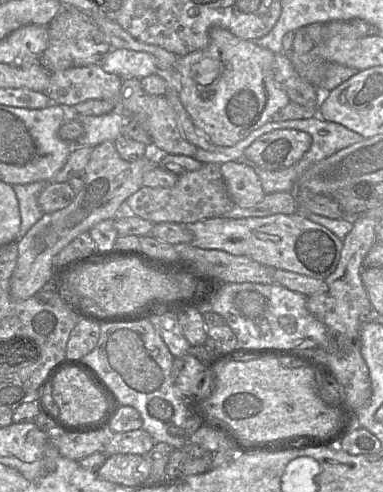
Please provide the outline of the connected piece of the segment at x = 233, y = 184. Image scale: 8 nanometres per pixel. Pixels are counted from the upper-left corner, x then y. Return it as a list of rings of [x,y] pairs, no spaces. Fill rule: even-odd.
[[[229,161],[220,165],[227,191],[234,205],[250,208],[265,197],[261,180],[246,164]]]

